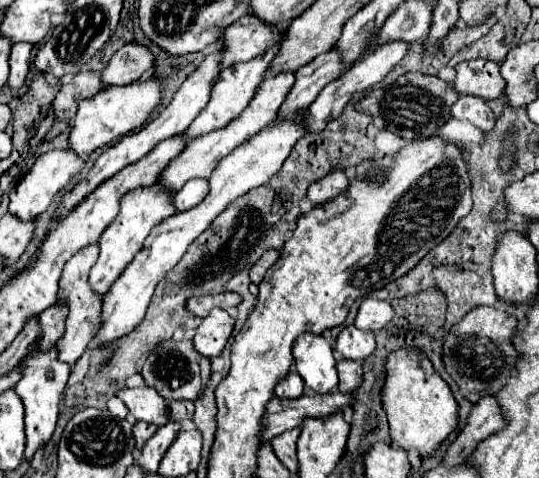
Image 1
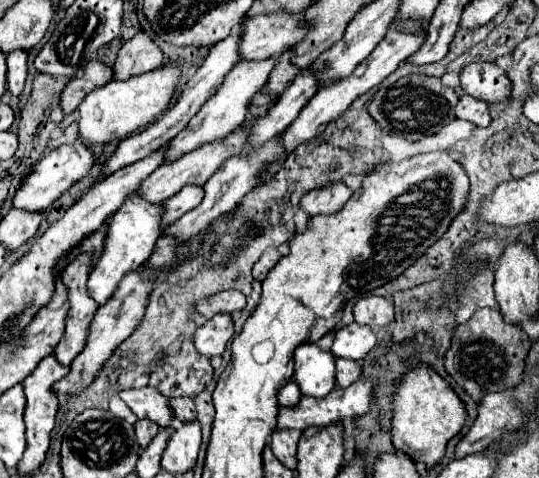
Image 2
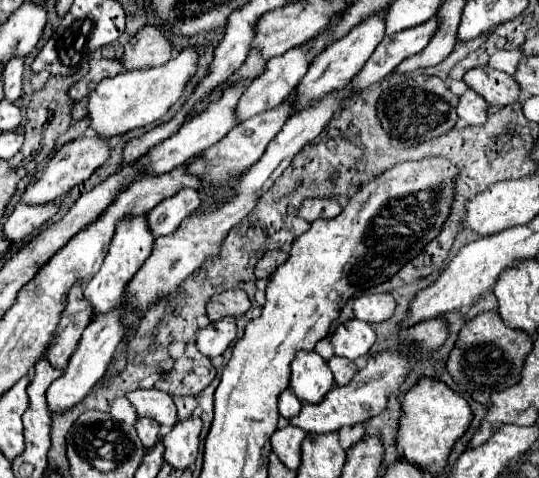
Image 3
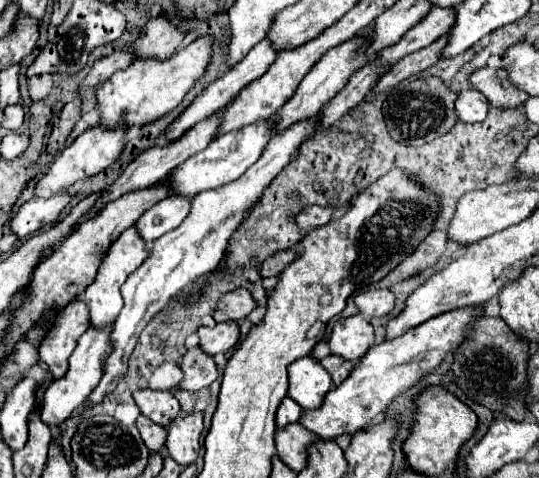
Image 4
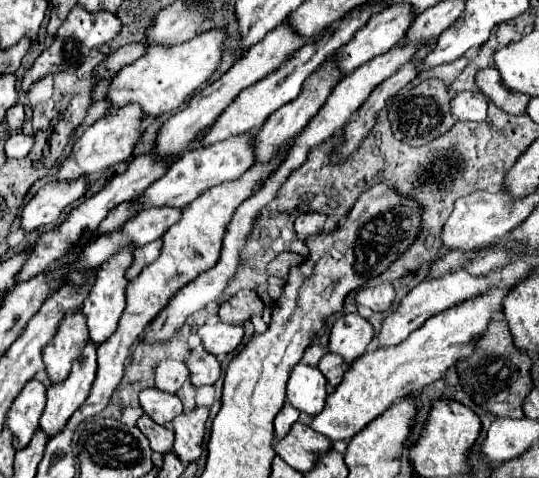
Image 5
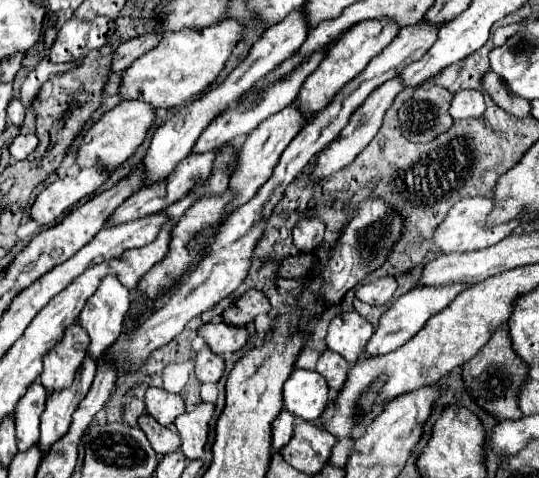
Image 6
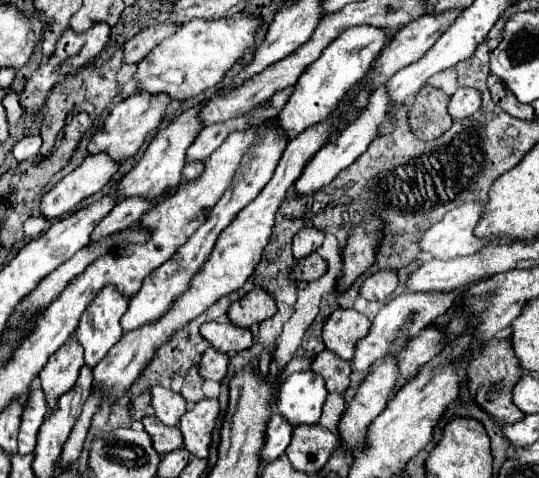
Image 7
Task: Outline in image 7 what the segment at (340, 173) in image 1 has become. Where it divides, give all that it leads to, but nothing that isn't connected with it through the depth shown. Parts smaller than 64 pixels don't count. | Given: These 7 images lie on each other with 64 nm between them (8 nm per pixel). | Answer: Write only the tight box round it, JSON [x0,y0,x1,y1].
[294,228,324,260]

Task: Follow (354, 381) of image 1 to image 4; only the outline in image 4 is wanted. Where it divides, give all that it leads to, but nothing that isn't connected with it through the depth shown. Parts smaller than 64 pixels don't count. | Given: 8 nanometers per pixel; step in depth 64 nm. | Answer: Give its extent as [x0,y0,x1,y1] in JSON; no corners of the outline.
[322,354,354,384]

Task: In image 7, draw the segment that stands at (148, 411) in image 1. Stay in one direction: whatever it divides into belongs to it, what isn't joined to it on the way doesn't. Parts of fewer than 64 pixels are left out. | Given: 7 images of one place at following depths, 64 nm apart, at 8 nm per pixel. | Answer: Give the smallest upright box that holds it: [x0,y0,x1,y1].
[150,386,186,426]

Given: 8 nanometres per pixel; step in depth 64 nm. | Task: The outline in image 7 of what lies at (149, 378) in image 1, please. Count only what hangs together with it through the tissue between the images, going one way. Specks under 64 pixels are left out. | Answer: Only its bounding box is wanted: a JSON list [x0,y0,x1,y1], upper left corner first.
[198,348,228,380]

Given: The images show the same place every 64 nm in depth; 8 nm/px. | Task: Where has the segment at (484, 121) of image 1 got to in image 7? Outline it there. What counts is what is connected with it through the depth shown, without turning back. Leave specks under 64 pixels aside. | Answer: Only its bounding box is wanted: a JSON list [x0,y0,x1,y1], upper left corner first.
[448,88,482,120]

